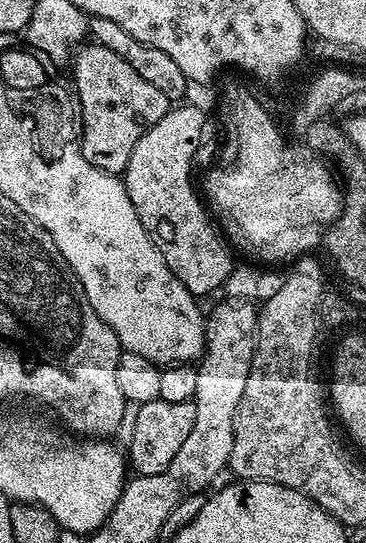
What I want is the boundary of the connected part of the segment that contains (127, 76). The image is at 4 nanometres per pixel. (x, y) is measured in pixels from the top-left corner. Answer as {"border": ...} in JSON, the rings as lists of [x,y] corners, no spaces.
{"border":[[[96,42],[82,43],[74,51],[72,68],[71,84],[81,104],[83,161],[93,167],[94,173],[120,177],[127,170],[127,162],[131,162],[131,150],[135,150],[139,138],[169,113],[171,101],[128,62],[123,62],[115,50]]]}

